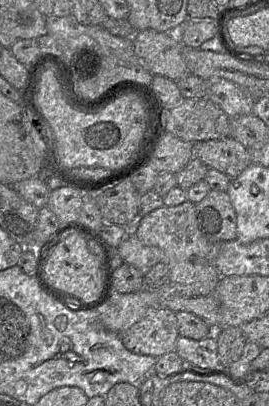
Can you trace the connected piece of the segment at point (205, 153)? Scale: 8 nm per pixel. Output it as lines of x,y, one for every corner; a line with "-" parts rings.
232,137
199,141
193,144
193,154
208,168
214,168
230,179
236,178
252,164
249,149

